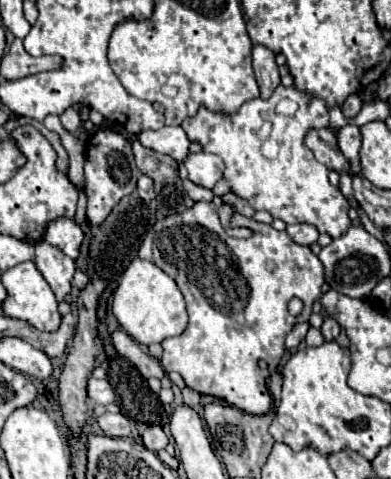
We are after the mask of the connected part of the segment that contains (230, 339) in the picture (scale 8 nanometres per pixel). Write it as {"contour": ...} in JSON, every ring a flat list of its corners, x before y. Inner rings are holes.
{"contour":[[198,201,190,209,154,223,150,233,146,233,144,237,138,257,156,263,164,273,168,273,184,293,184,299,188,305,190,321,186,331,182,335,162,341,164,355,160,363,164,371,166,373,178,371,184,383,202,395,212,395,228,401,230,405,246,413,262,415,262,413,268,413,272,405,266,379,280,365,280,359,286,351,284,339,290,333,290,329,300,321,308,321,314,301,320,299,324,269,318,255,314,255,308,245,294,243,286,231,276,231,272,225,258,223,254,219,242,217,240,213,232,215,230,225,250,227,254,229,254,235,248,239,236,239,226,235,218,219,216,205],[292,297,300,297,304,301,304,311,300,317,292,317,288,313,288,301],[260,359,268,363,268,371,262,371,258,367]]}

